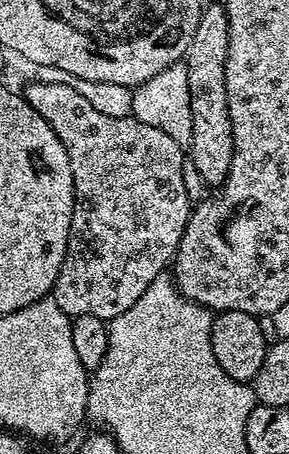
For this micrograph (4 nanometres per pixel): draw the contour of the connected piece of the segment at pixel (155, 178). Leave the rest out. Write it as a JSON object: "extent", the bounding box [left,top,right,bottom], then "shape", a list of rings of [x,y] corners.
{"extent":[23,80,191,320],"shape":[[[36,80],[30,81],[30,83],[30,86],[27,87],[26,90],[23,90],[23,97],[29,101],[31,108],[35,108],[35,112],[39,112],[39,116],[43,116],[43,120],[47,120],[47,124],[51,124],[51,128],[55,132],[55,136],[59,136],[63,148],[67,148],[67,160],[71,160],[71,172],[73,173],[73,215],[71,216],[71,232],[69,233],[69,239],[67,240],[67,252],[63,256],[63,264],[59,268],[59,276],[53,285],[53,293],[51,297],[55,300],[55,304],[59,304],[59,308],[63,308],[63,312],[69,315],[70,319],[75,319],[79,316],[99,316],[100,318],[111,320],[115,316],[127,312],[127,308],[131,308],[131,304],[135,304],[135,300],[139,300],[139,296],[143,296],[143,292],[147,292],[147,288],[151,285],[151,280],[155,280],[160,276],[160,274],[166,273],[166,271],[170,269],[171,263],[177,257],[177,249],[181,243],[183,232],[189,228],[189,215],[191,213],[191,199],[189,196],[190,183],[188,181],[185,182],[185,170],[187,174],[186,151],[179,144],[175,144],[175,140],[171,140],[171,136],[167,136],[167,132],[159,132],[159,128],[151,128],[151,124],[143,124],[137,118],[132,116],[128,118],[103,116],[103,112],[98,112],[84,96],[79,96],[79,92],[75,92],[75,88],[67,88],[67,84],[43,84]]]}

